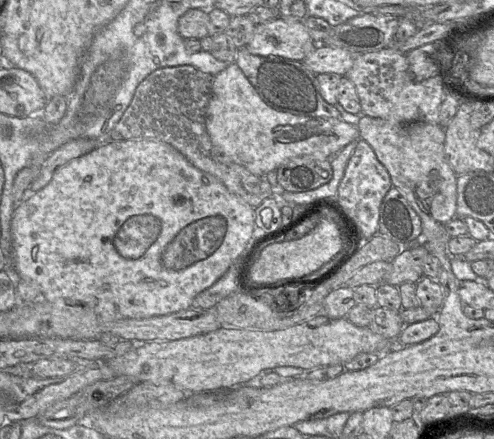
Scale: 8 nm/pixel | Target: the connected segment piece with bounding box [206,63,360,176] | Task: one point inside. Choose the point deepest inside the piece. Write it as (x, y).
(243, 128)

